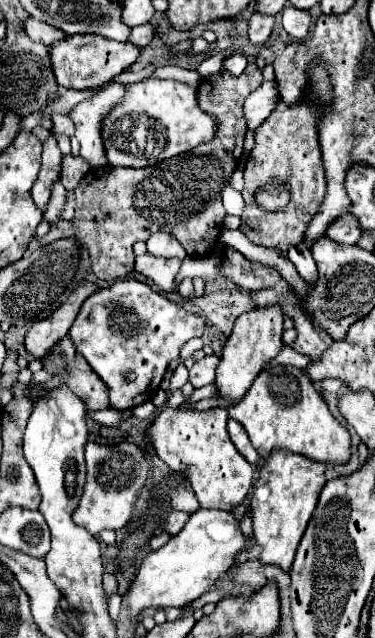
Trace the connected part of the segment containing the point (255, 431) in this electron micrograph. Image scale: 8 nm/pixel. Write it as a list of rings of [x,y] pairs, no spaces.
[[[293,367],[289,373],[259,373],[245,397],[228,408],[228,415],[245,427],[261,463],[267,461],[273,449],[287,449],[327,465],[345,465],[351,457],[349,431],[331,415],[327,401],[301,369]]]

